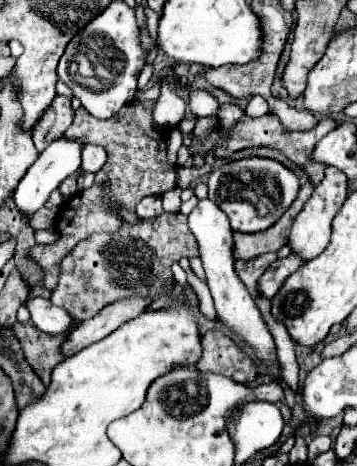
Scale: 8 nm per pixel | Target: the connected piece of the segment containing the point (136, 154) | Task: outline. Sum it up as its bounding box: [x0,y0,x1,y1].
[27,101,177,291]

